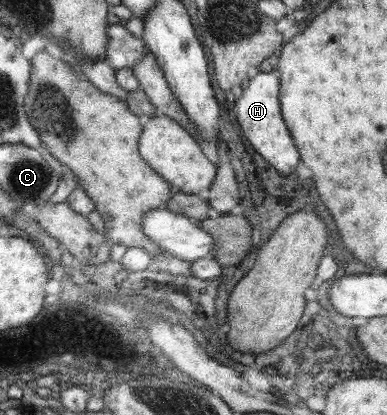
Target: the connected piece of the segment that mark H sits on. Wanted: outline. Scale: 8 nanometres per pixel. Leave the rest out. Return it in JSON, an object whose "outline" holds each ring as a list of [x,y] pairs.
{"outline":[[[258,72],[256,76],[246,79],[241,96],[236,100],[236,119],[238,129],[256,149],[256,153],[268,161],[280,175],[288,175],[298,165],[298,153],[292,143],[289,129],[286,129],[283,117],[278,109],[278,77],[276,73]]]}

